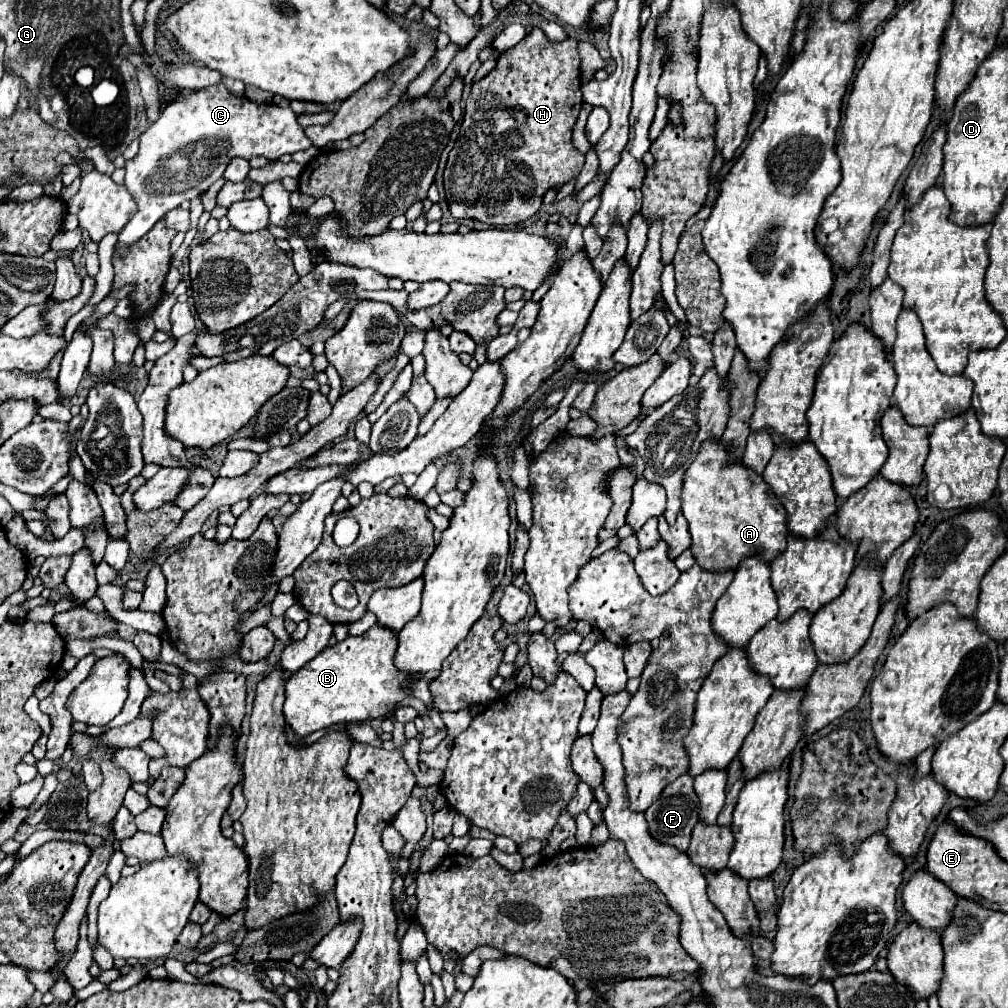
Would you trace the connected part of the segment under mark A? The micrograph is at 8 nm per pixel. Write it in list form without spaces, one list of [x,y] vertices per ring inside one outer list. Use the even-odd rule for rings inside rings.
[[[709,439],[697,459],[685,471],[683,515],[689,521],[691,553],[705,571],[737,571],[745,557],[761,557],[771,563],[787,547],[787,523],[783,505],[771,495],[765,479],[743,467],[741,461],[727,463],[727,447]],[[723,551],[727,557],[715,557]]]

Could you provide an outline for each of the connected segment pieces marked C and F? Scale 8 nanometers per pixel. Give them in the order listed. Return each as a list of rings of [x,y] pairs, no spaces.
[[[221,81],[197,91],[187,91],[185,97],[175,99],[161,117],[149,125],[149,129],[139,137],[139,153],[135,159],[125,163],[125,187],[129,189],[131,197],[135,199],[139,211],[135,217],[123,227],[117,241],[117,255],[125,257],[129,247],[137,243],[151,227],[171,209],[179,207],[183,201],[191,201],[207,191],[211,183],[215,183],[219,177],[223,177],[223,171],[227,169],[231,157],[267,157],[269,161],[277,161],[281,155],[293,155],[297,151],[303,151],[311,147],[311,141],[307,139],[303,127],[297,123],[297,115],[287,107],[281,109],[277,105],[259,105],[249,101],[245,95],[233,95]]]
[[[689,773],[681,775],[677,781],[667,785],[663,789],[661,799],[645,811],[645,819],[647,819],[647,825],[649,825],[649,835],[653,839],[661,841],[661,843],[673,845],[675,849],[679,849],[683,853],[689,847],[689,839],[691,839],[691,831],[697,823],[697,815],[699,815],[699,799],[693,791],[693,777]]]

